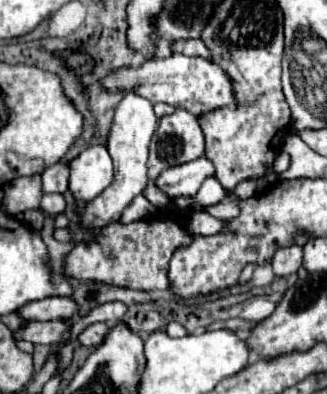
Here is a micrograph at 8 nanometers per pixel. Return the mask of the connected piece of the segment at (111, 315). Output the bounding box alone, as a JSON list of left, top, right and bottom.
[70,303,126,343]

